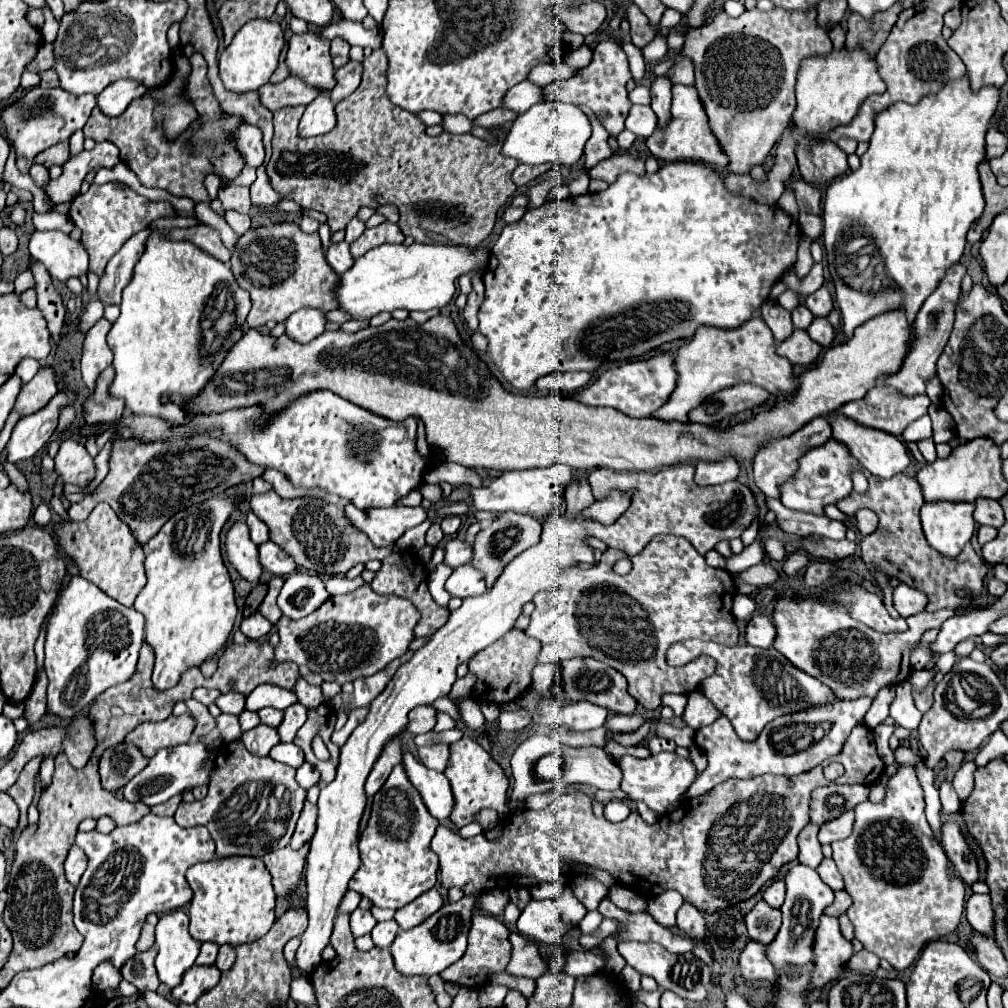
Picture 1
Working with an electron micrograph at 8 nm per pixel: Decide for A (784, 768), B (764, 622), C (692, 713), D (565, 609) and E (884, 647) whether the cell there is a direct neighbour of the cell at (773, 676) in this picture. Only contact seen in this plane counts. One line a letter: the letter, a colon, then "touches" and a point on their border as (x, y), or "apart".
A: touches (771, 720)
B: touches (757, 646)
C: touches (710, 701)
D: touches (699, 656)
E: touches (804, 671)

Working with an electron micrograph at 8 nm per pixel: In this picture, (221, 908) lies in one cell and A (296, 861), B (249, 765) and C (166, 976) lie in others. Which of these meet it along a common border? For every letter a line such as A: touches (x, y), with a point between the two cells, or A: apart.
A: touches (271, 877)
B: touches (240, 855)
C: touches (189, 930)

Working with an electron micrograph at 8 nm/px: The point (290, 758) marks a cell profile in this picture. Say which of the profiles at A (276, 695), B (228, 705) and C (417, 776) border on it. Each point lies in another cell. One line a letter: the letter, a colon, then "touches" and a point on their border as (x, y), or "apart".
A: apart
B: apart
C: apart

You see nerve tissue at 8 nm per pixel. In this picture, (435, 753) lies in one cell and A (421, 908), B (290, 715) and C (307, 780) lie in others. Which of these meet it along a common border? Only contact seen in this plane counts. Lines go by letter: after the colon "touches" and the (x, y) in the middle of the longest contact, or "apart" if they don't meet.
A: apart
B: apart
C: apart

